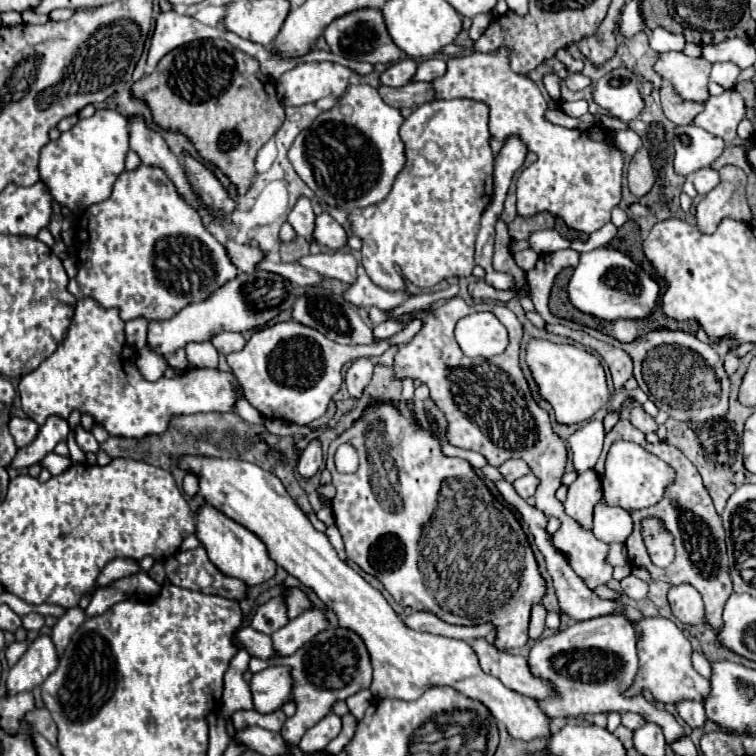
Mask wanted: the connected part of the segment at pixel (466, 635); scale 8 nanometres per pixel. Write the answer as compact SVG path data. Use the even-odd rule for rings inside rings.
M414 611L408 617L402 615L402 621L404 621L404 625L408 625L410 629L416 629L416 631L428 631L434 635L444 635L444 637L462 639L462 641L484 637L486 633L490 633L494 629L492 625L476 625L476 627L450 625L450 623L444 623L442 619L438 619L432 613L426 613L426 611Z

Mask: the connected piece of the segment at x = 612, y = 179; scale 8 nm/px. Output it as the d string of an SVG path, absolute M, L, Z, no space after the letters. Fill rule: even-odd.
M472 53L464 57L452 57L448 59L448 71L446 75L432 81L436 89L438 99L454 99L454 97L468 97L476 101L484 101L490 107L490 133L496 139L506 139L508 135L520 135L520 139L526 143L528 151L534 151L538 155L538 161L532 163L532 167L524 169L518 177L518 215L522 217L534 217L538 213L550 213L552 217L562 217L562 221L576 231L582 233L594 233L596 229L604 227L610 221L610 211L620 203L622 199L622 169L624 169L624 157L622 151L612 141L612 131L604 131L604 141L590 139L588 131L580 129L568 129L562 125L554 125L546 119L546 103L538 85L524 75L518 75L508 65L508 53Z

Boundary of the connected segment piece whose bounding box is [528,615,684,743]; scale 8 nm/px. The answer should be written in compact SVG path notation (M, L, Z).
M604 615L588 621L578 621L566 631L558 631L548 639L540 639L532 647L528 663L534 675L550 679L560 691L560 699L538 701L542 711L550 719L578 717L588 713L634 711L640 713L646 721L660 725L668 743L684 735L684 729L676 723L676 719L670 713L658 709L656 705L650 705L642 695L632 695L632 697L624 695L624 691L630 689L636 677L638 655L636 655L636 639L634 639L632 623L622 615Z

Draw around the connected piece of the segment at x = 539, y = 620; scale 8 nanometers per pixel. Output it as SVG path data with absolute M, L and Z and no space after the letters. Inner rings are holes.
M534 605L532 607L532 619L530 619L530 639L538 639L544 631L544 621L546 621L546 609L544 605Z

